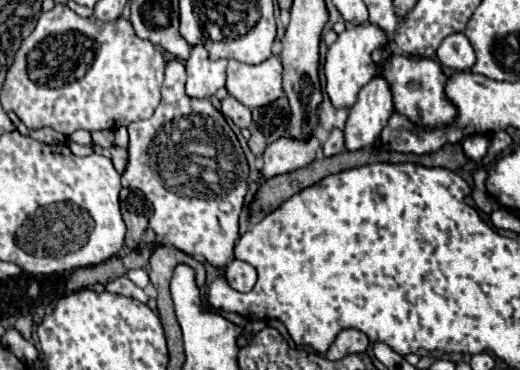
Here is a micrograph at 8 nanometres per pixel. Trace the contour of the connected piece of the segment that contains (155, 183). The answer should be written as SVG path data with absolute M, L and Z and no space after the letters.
M174 59L166 65L166 79L162 83L162 101L154 115L144 121L134 121L128 125L130 147L128 147L128 167L122 173L122 185L128 189L140 189L148 201L152 201L154 213L150 217L150 227L156 237L182 249L184 253L200 253L204 261L220 269L228 277L228 283L237 291L248 292L254 287L256 269L234 257L234 245L238 235L238 217L242 213L244 197L248 191L248 163L244 151L222 117L210 103L210 99L190 99L184 93L186 71L184 63Z

